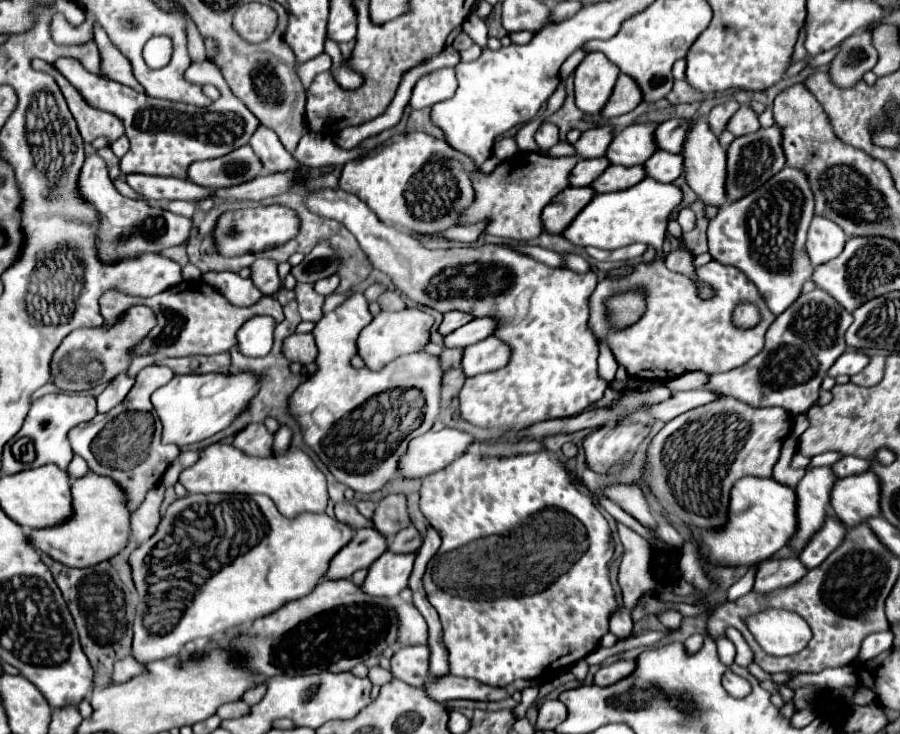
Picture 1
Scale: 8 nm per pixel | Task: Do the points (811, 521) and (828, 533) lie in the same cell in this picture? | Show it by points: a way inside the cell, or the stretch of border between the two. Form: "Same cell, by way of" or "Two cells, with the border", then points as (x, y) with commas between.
Two cells, with the border (799, 551), (806, 546), (810, 537), (822, 527), (825, 518), (832, 513)

